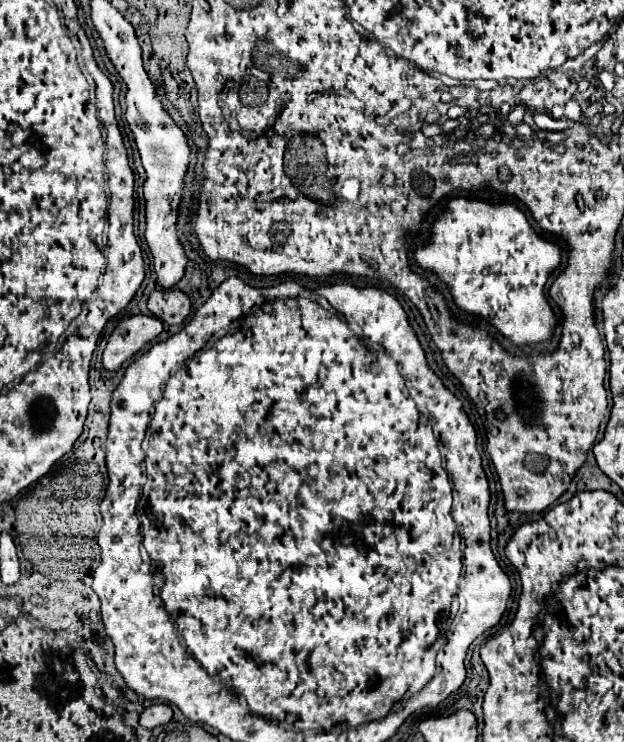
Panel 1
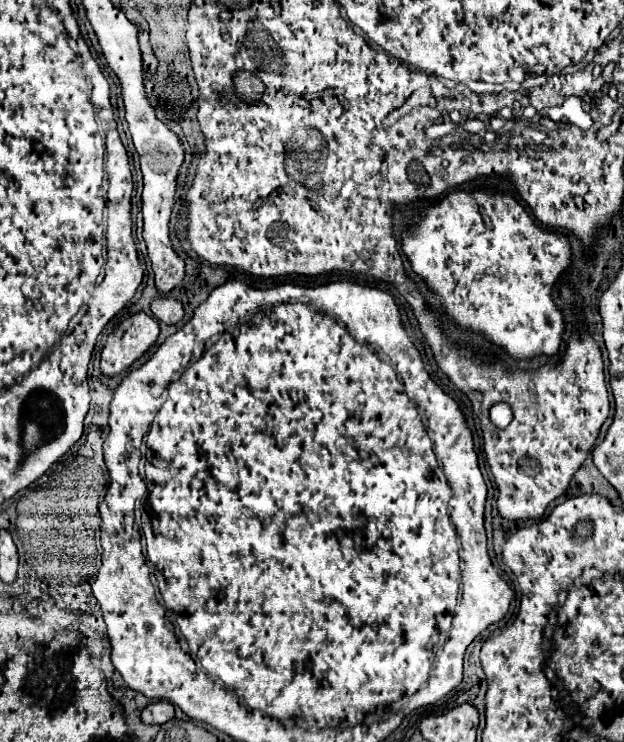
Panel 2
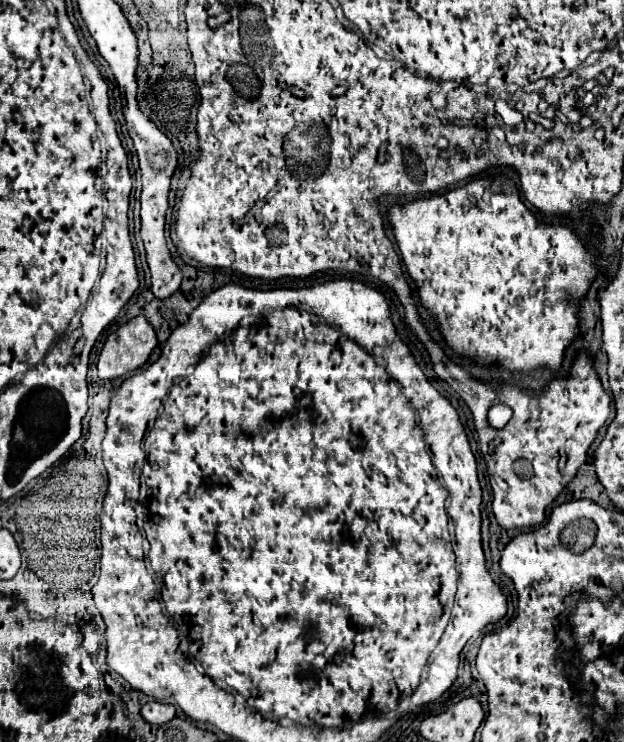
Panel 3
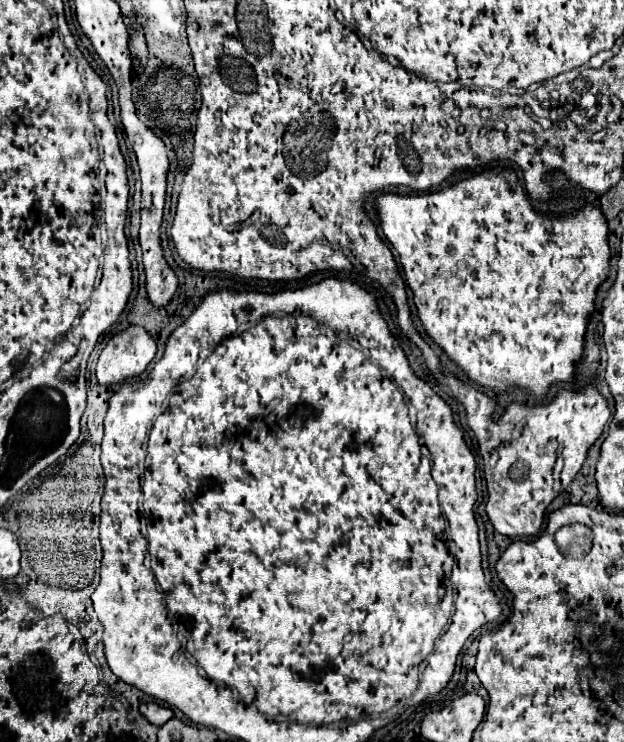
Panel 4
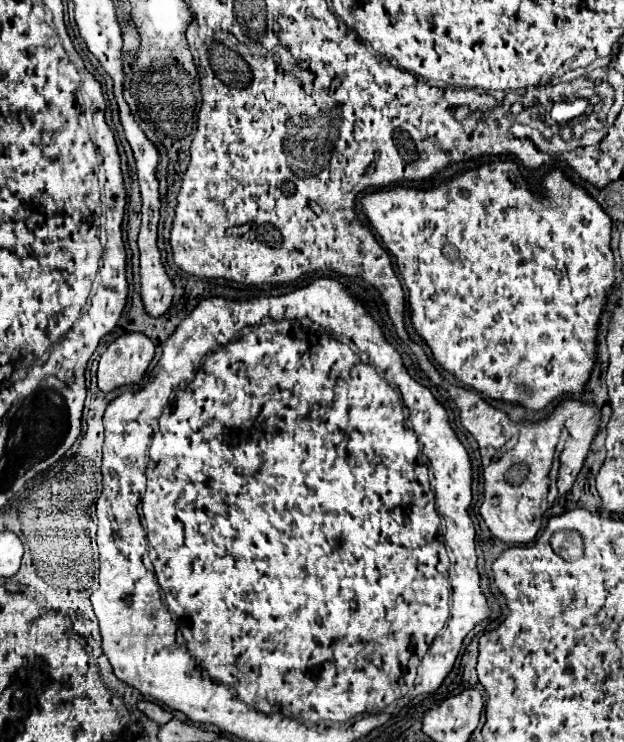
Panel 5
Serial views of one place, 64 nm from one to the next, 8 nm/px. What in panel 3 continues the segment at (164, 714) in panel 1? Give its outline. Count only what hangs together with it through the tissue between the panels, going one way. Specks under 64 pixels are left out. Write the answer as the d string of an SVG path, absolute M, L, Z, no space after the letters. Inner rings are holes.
M148 702L142 706L142 718L150 724L166 724L176 716L176 708L172 704L162 702Z

